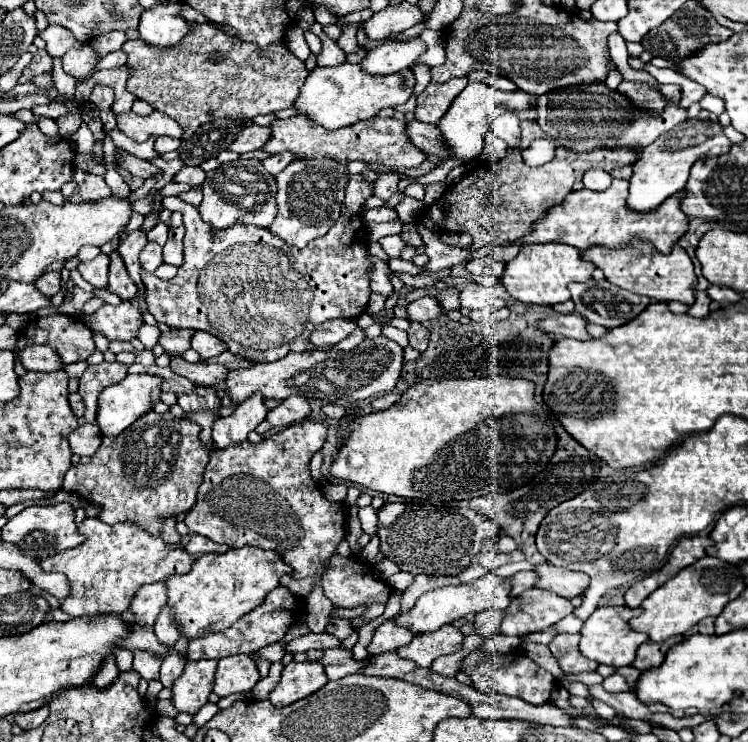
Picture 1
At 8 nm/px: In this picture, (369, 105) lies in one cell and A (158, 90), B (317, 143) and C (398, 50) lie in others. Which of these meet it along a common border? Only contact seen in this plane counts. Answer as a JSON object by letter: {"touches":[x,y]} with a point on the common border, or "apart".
{"A":{"touches":[300,88]},"B":{"touches":[334,129]},"C":{"touches":[381,74]}}

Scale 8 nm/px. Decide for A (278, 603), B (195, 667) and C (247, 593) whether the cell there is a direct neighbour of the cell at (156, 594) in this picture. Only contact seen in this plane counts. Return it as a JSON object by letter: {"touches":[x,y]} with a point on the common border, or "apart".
{"A":"apart","B":"apart","C":{"touches":[166,591]}}

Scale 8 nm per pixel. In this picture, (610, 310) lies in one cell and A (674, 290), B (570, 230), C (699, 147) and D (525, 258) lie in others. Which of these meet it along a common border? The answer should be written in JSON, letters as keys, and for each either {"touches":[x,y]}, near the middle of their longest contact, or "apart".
{"A":{"touches":[629,290]},"B":"apart","C":"apart","D":{"touches":[575,281]}}

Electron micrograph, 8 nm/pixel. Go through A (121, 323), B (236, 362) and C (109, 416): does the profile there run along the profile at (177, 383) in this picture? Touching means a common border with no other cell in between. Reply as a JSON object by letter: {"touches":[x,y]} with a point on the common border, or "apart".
{"A":"apart","B":"apart","C":{"touches":[150,374]}}

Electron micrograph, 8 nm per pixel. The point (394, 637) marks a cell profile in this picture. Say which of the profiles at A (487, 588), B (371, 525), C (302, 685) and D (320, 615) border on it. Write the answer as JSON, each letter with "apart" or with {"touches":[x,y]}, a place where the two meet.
{"A":{"touches":[403,626]},"B":"apart","C":"apart","D":"apart"}

